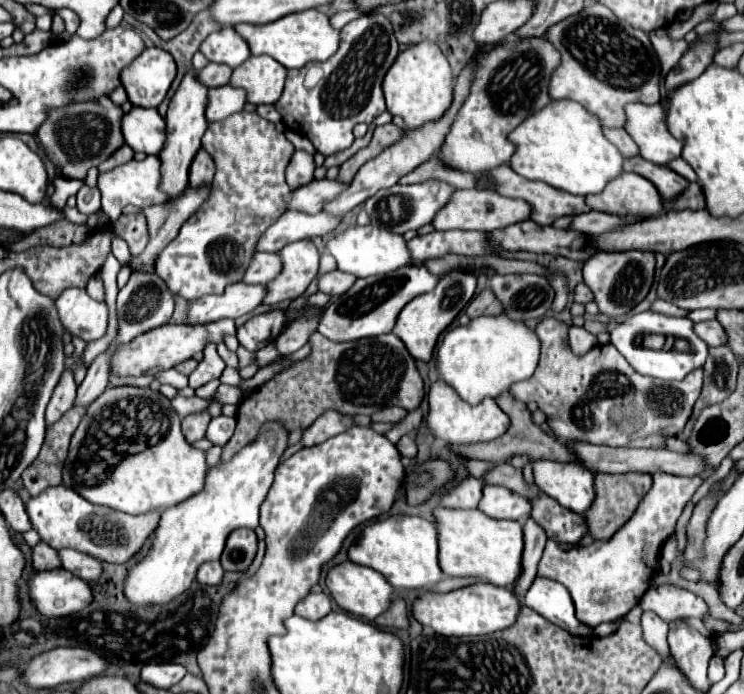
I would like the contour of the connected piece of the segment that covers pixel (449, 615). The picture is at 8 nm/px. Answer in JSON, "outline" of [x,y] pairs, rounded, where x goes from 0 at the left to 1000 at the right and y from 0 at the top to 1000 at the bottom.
{"outline":[[[638,840],[603,854],[566,854],[555,866],[555,889],[579,903],[585,912],[598,918],[628,918],[628,915],[655,915],[671,906],[681,906],[692,898],[700,869],[692,863],[687,849],[671,849],[668,843]]]}

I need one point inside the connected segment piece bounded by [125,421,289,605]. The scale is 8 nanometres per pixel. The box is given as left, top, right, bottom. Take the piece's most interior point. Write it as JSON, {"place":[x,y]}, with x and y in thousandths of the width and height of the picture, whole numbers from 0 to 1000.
{"place":[262,767]}

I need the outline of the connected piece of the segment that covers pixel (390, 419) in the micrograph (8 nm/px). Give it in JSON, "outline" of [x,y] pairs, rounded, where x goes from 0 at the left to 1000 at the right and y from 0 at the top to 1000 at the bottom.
{"outline":[[[520,586],[520,589],[512,589],[504,598],[499,598],[499,604],[512,607],[512,610],[536,610],[544,598],[547,598],[547,592],[539,586]]]}

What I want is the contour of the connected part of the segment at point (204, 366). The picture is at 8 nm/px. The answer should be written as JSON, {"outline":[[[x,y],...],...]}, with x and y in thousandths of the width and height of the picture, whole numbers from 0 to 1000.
{"outline":[[[276,497],[273,512],[276,512],[273,520],[270,520],[270,523],[265,526],[265,532],[254,540],[254,558],[257,558],[257,561],[265,561],[265,558],[270,558],[270,555],[276,555],[276,552],[281,552],[281,549],[286,549],[286,546],[294,546],[294,540],[297,540],[300,532],[302,532],[302,523],[300,523],[300,517],[294,514],[289,497]]]}

